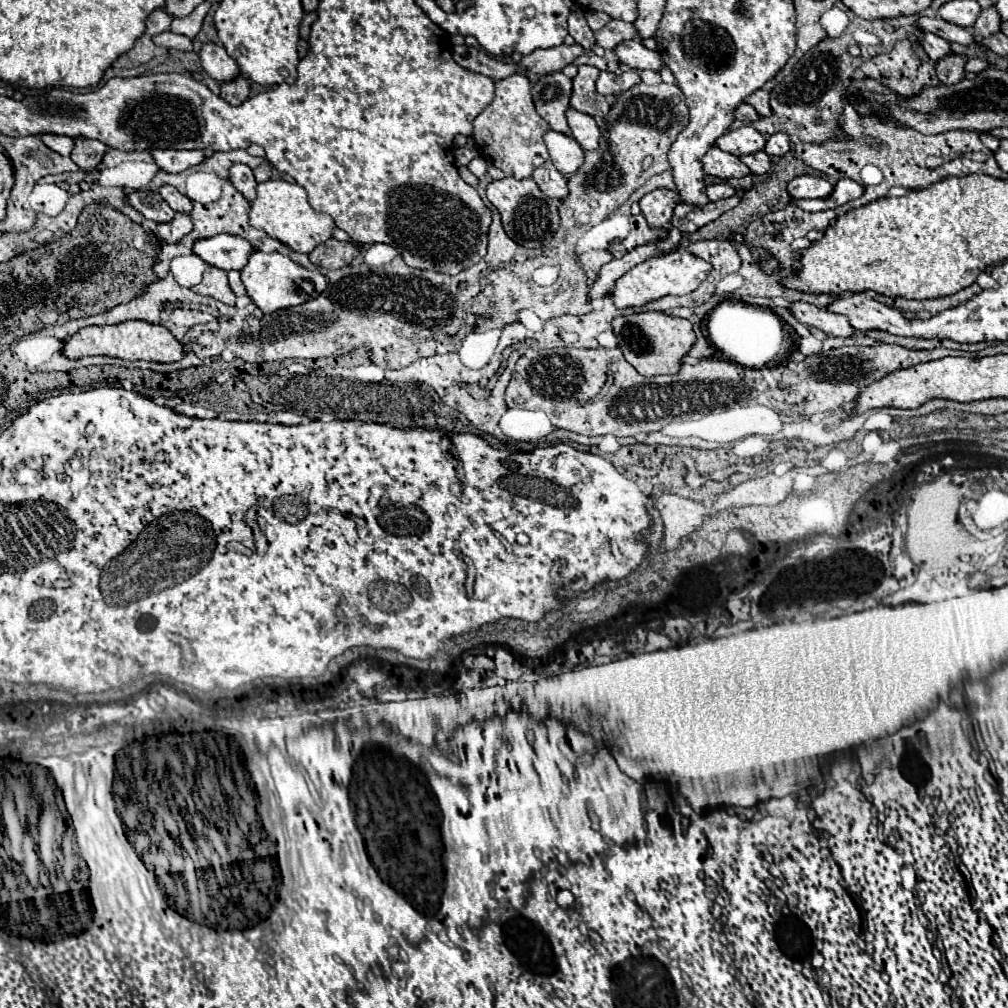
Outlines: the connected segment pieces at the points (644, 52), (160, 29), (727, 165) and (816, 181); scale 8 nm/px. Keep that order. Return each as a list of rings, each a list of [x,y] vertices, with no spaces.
[[[638,39],[632,41],[622,41],[622,45],[618,45],[614,49],[616,57],[620,63],[632,67],[632,69],[652,69],[652,71],[660,71],[660,67],[664,65],[662,57],[658,51],[650,51],[646,49]]]
[[[156,9],[148,19],[146,19],[146,33],[148,35],[158,35],[170,29],[172,17],[164,9]]]
[[[712,145],[708,153],[702,157],[702,169],[706,175],[714,175],[720,179],[730,179],[730,177],[744,177],[750,173],[750,169],[732,153],[726,153]]]
[[[802,175],[790,181],[788,193],[794,199],[824,199],[832,193],[832,183],[816,175]]]

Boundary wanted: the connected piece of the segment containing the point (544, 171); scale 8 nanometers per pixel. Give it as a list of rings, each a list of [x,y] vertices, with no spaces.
[[[546,161],[544,165],[540,165],[534,173],[532,179],[538,183],[538,187],[548,195],[548,197],[556,197],[556,199],[564,199],[568,195],[568,187],[566,187],[566,177],[562,173],[558,173],[558,169],[554,169],[552,161]]]

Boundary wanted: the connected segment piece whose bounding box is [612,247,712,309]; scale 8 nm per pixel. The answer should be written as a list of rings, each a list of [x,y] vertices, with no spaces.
[[[684,247],[664,253],[660,257],[652,257],[650,261],[644,261],[642,265],[636,265],[628,273],[624,273],[616,285],[614,285],[614,305],[624,309],[624,307],[642,307],[648,301],[660,299],[664,295],[688,295],[692,293],[712,271],[712,265],[704,261],[702,257],[696,257],[688,253]]]

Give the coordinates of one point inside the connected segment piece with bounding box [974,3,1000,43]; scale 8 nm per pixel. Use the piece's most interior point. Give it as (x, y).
(988, 22)

